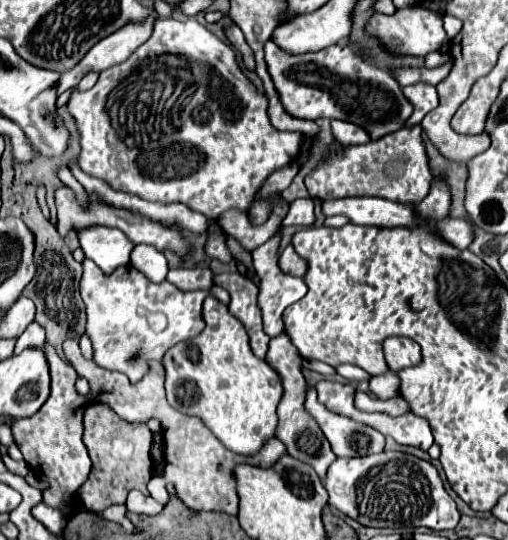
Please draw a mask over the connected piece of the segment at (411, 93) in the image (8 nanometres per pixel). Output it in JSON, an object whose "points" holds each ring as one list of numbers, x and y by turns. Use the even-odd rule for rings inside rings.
{"points":[[416,83,416,85,405,86,402,89,404,97,412,103,414,111,412,115,406,119,404,127,412,127,412,125,420,125,420,121,424,119,424,115,435,109,439,103,438,94,435,86,426,85,426,83]]}

